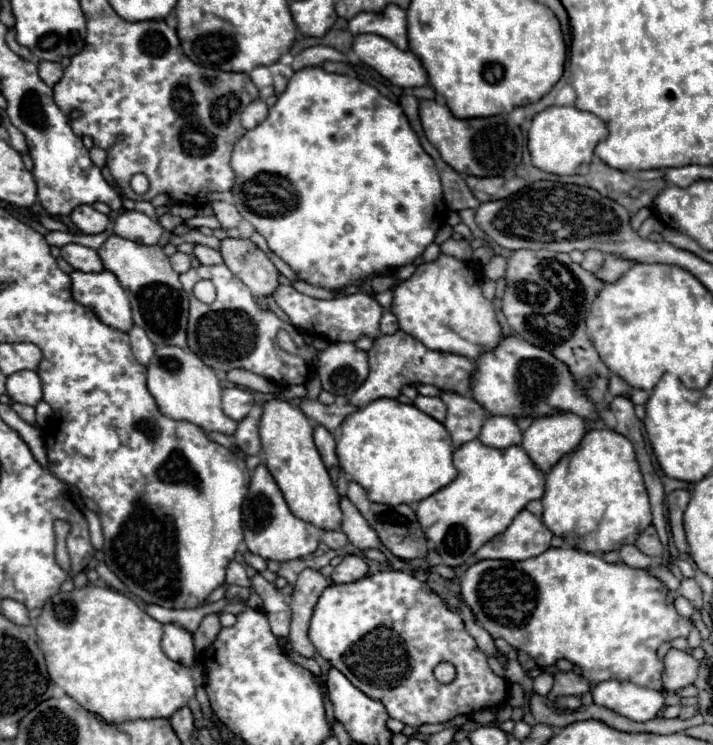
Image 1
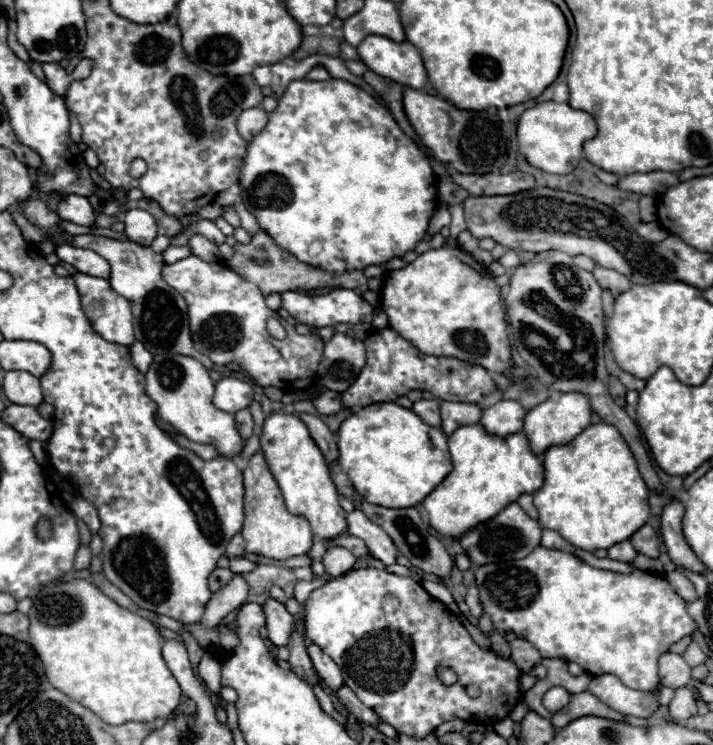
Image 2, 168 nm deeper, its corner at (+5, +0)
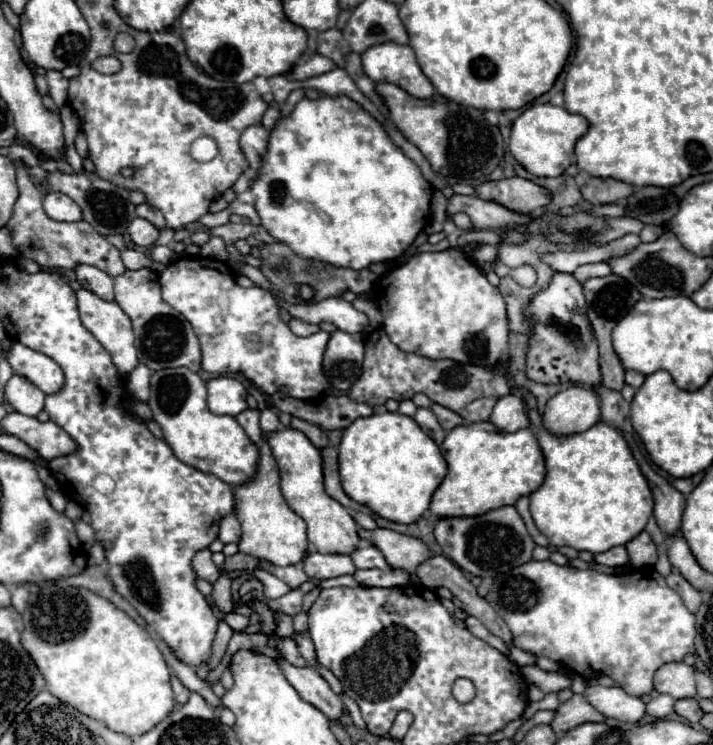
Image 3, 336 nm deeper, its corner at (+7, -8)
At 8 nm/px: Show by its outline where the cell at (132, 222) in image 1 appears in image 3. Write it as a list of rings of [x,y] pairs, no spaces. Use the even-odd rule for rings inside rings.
[[[135,218],[131,224],[129,224],[129,236],[131,240],[137,244],[137,246],[153,246],[159,238],[159,230],[145,218]]]

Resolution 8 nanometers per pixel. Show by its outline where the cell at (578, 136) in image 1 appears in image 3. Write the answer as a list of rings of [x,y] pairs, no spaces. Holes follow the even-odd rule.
[[[531,104],[511,126],[509,150],[513,158],[535,176],[561,176],[573,160],[575,142],[587,132],[589,124],[583,116],[567,112],[563,106]]]

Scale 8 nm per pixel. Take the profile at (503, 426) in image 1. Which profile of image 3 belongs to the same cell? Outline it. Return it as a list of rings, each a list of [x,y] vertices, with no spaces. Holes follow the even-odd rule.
[[[507,394],[499,398],[493,408],[491,422],[503,432],[517,432],[521,428],[527,428],[529,416],[527,416],[525,400],[519,398],[517,394]]]

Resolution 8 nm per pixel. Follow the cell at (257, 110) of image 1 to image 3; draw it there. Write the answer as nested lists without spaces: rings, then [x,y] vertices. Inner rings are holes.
[[[249,126],[243,134],[241,134],[241,148],[247,156],[249,168],[255,172],[253,178],[259,174],[261,168],[261,160],[267,152],[267,144],[269,144],[269,130],[263,126]]]

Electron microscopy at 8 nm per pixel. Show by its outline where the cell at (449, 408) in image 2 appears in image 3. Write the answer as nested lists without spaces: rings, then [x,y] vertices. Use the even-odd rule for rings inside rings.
[[[431,404],[431,412],[437,416],[437,420],[439,420],[439,424],[449,432],[451,428],[455,428],[455,426],[459,426],[459,424],[463,424],[463,418],[459,416],[459,414],[455,414],[455,412],[451,412],[449,408],[445,408],[445,406],[439,406],[439,404]]]

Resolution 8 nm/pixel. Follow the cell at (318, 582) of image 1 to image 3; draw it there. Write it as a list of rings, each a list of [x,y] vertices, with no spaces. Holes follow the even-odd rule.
[[[279,660],[279,666],[283,670],[283,676],[289,680],[289,684],[299,692],[303,700],[319,708],[331,722],[339,722],[343,716],[343,702],[341,698],[329,688],[329,684],[311,668],[297,668],[289,664],[287,660]]]

